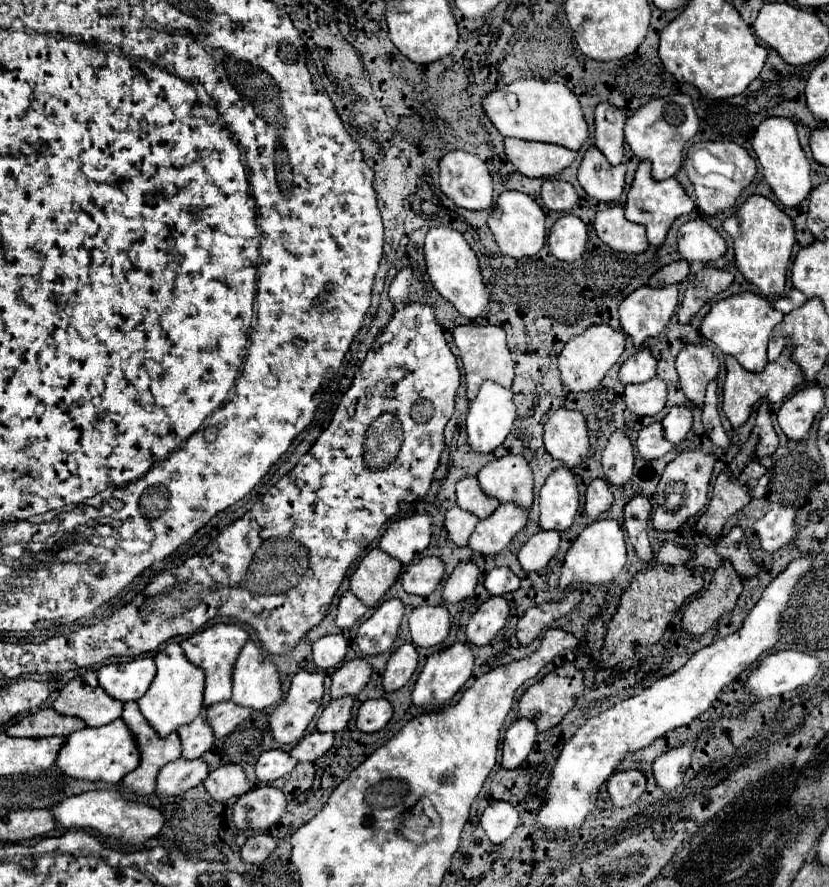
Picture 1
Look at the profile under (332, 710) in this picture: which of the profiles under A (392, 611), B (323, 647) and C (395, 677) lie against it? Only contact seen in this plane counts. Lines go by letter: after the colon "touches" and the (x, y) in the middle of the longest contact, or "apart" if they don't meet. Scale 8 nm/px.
A: apart
B: apart
C: apart

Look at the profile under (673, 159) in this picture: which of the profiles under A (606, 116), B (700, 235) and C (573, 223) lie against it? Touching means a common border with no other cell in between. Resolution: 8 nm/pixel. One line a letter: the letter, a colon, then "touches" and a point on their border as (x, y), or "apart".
A: touches (624, 135)
B: apart
C: apart

